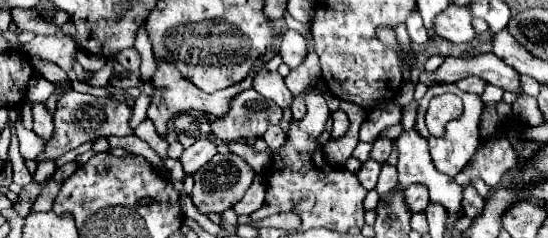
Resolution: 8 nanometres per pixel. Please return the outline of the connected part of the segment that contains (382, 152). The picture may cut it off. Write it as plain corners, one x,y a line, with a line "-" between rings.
379,138
379,140
375,140
373,142
373,150
371,150
371,158
373,160
377,160
377,162
385,162
387,158
389,158
389,154
391,154
391,140
387,140
387,138

